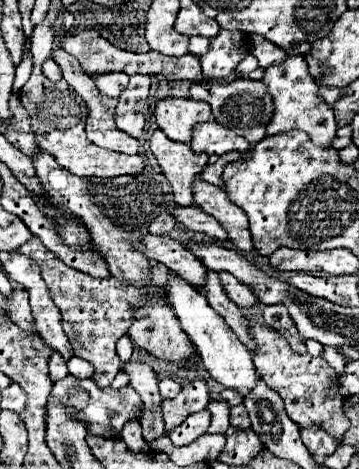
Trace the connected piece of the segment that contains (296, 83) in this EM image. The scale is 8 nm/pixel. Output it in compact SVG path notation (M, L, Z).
M291 55L285 61L267 67L261 81L267 85L273 97L273 107L275 107L273 119L269 121L269 127L267 127L267 135L279 135L279 133L287 133L293 129L301 129L309 133L311 139L319 145L329 145L333 141L335 131L337 131L333 109L325 103L323 97L319 97L317 83L307 71L305 57Z

